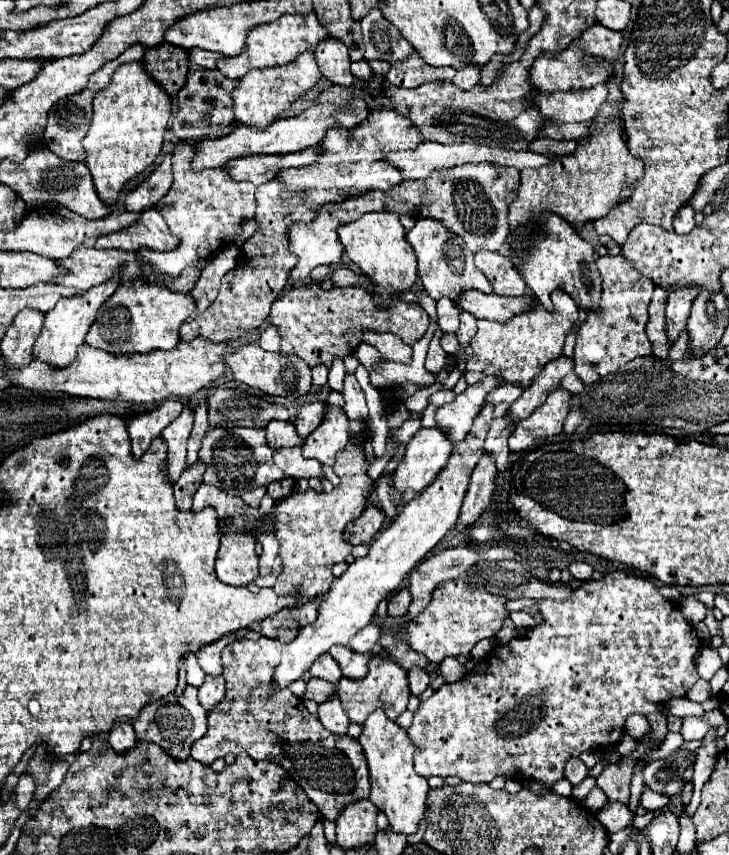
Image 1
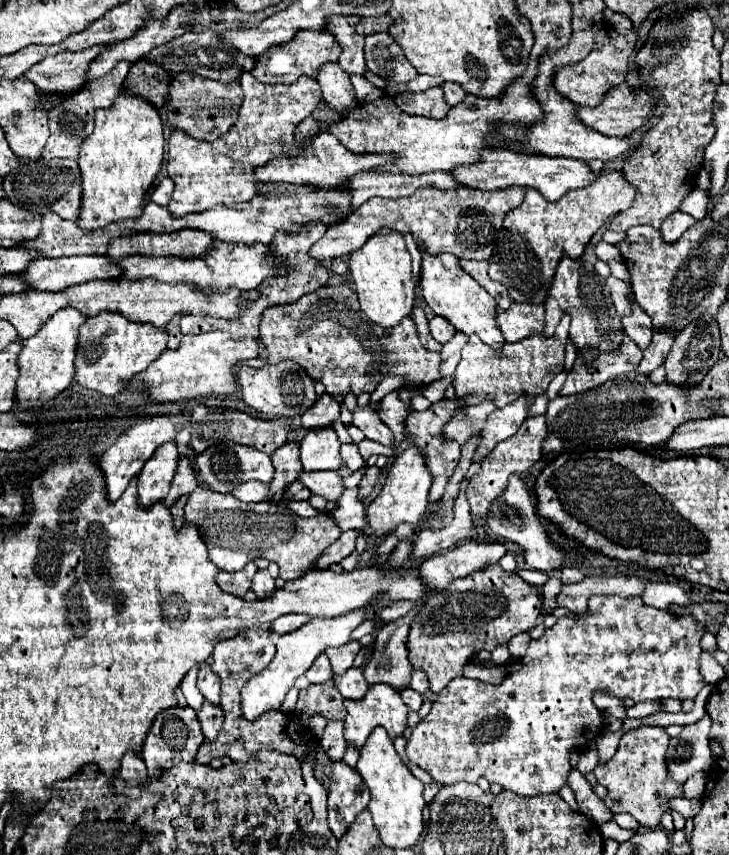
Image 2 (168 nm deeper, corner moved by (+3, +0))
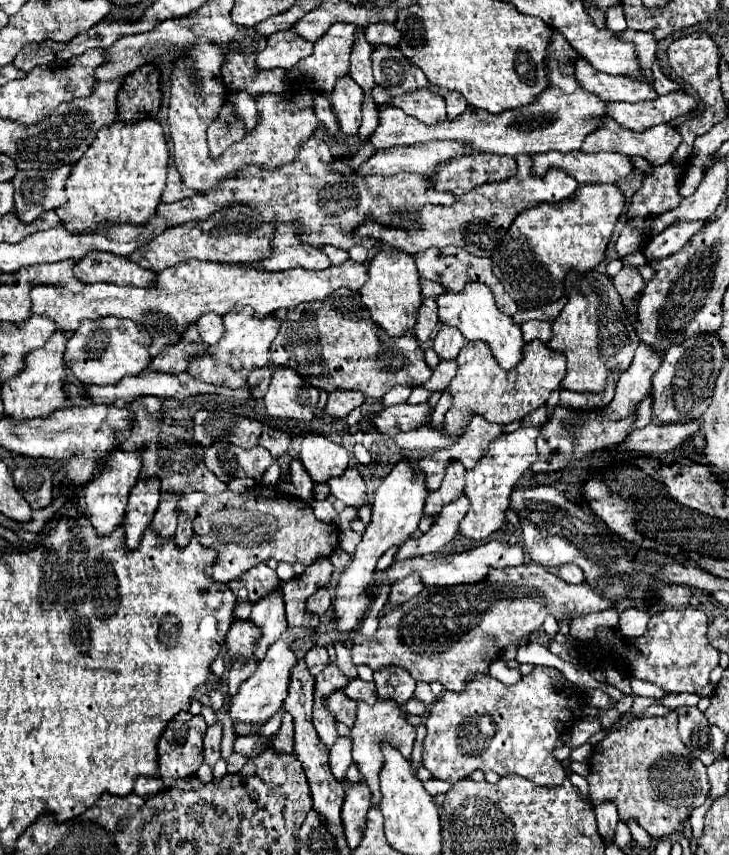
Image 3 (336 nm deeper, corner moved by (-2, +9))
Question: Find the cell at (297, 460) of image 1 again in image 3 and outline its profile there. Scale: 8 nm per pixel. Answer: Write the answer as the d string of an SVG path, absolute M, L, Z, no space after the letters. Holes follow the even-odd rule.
M349 467L341 477L333 477L333 481L329 479L329 487L331 495L335 495L347 507L371 507L367 485L355 467Z

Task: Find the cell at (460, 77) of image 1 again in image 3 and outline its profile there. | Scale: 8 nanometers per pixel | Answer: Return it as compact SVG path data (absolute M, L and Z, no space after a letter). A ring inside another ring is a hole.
M445 93L443 95L445 97L445 103L447 103L447 119L457 119L457 115L459 113L465 113L465 109L467 109L467 103L465 103L465 99L461 97L461 93Z

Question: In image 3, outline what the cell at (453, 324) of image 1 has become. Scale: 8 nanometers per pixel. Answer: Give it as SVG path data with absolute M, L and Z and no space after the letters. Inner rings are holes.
M441 325L433 341L433 349L443 361L457 359L457 353L461 351L463 345L465 345L465 337L459 333L459 329L453 329L449 325Z

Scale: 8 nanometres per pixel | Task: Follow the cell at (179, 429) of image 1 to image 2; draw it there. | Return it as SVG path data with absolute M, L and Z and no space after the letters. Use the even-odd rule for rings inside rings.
M168 442L160 446L160 450L156 450L156 454L152 454L152 458L144 464L144 470L138 476L138 494L142 506L150 506L156 500L162 500L164 494L168 494L178 458L180 454L176 442Z

